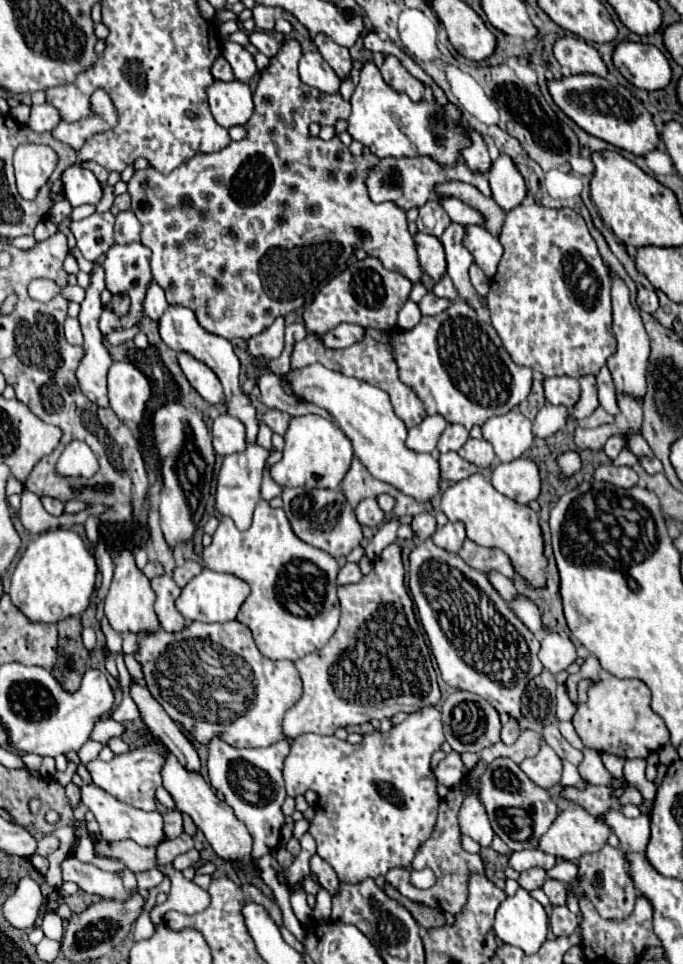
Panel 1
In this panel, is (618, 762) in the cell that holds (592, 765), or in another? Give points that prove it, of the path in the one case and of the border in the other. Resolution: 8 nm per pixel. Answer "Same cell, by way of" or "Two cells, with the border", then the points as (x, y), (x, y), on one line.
Two cells, with the border (601, 754), (602, 763), (604, 764), (604, 767), (606, 767), (606, 769), (610, 772), (610, 775), (613, 778), (616, 778), (617, 780), (623, 778)

